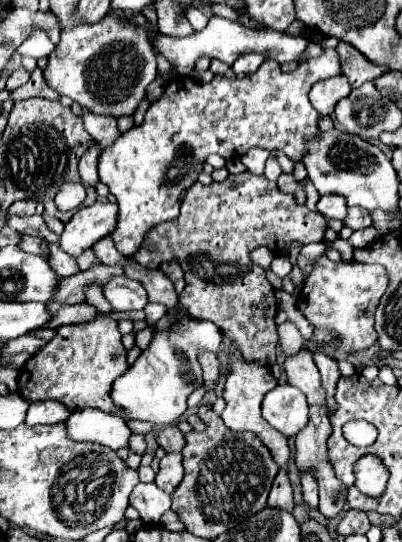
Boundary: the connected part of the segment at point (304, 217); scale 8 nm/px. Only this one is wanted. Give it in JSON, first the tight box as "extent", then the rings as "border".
{"extent":[133,171,327,365],"border":[[[243,171],[229,175],[221,183],[193,183],[183,199],[177,221],[155,227],[143,251],[133,255],[133,259],[149,269],[157,269],[163,261],[177,261],[187,281],[193,277],[191,291],[195,301],[185,301],[189,315],[193,319],[209,319],[221,327],[249,361],[271,365],[279,339],[275,329],[279,307],[265,269],[253,263],[249,253],[257,247],[271,247],[275,253],[277,245],[289,247],[293,241],[301,245],[323,241],[325,231],[327,219],[321,213],[297,205],[293,195],[281,193],[277,183],[267,181],[263,175]]]}

